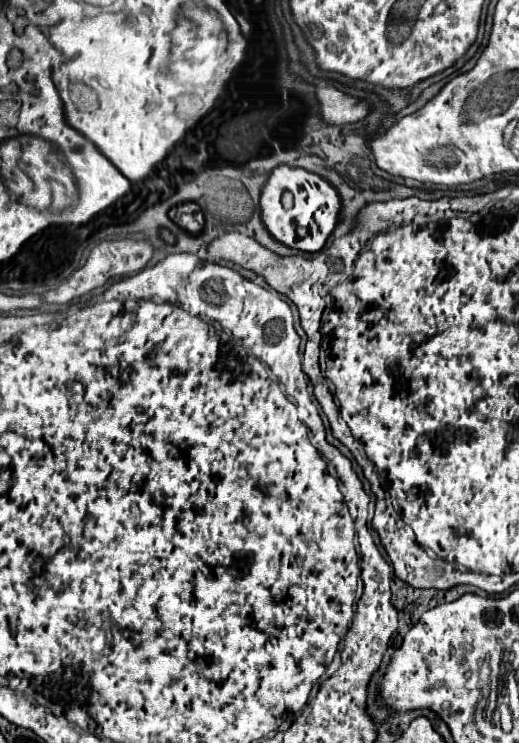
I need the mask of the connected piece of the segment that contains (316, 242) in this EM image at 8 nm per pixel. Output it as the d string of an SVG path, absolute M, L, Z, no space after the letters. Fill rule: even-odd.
M280 164L272 170L267 183L262 188L260 210L262 210L262 222L266 224L268 232L276 240L280 240L290 248L298 248L302 252L318 252L326 244L334 228L340 224L342 198L326 178L298 166ZM284 190L290 190L294 194L292 208L284 208L280 202Z

